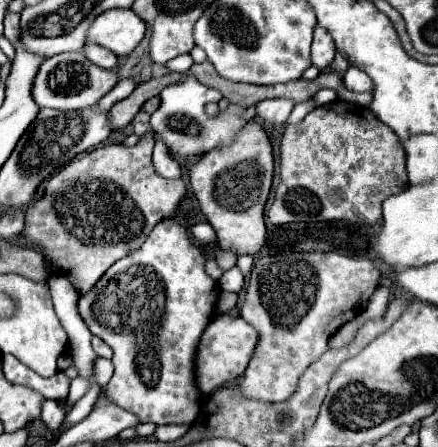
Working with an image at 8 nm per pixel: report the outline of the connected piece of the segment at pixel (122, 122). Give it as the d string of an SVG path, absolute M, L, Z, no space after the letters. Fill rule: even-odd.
M169 73L165 77L149 79L147 83L141 83L139 87L135 87L135 91L127 99L123 99L123 101L119 101L111 107L111 111L107 115L109 123L111 123L111 129L115 131L115 129L123 129L125 125L129 125L147 99L158 96L167 85L177 83L181 79L183 79L181 73Z

